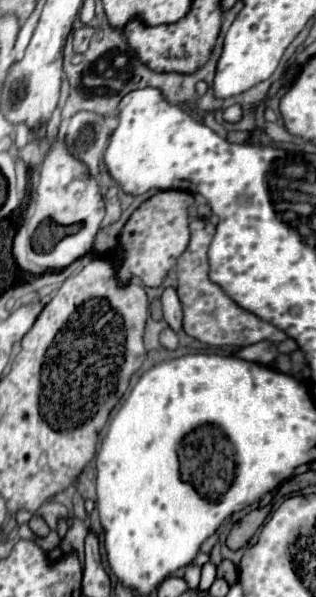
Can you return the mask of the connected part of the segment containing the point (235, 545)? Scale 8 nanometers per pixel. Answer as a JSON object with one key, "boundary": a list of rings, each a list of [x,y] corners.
{"boundary":[[[269,504],[262,508],[258,507],[254,509],[254,511],[250,511],[244,519],[240,519],[240,521],[232,527],[226,545],[228,545],[230,549],[242,549],[242,547],[252,539],[252,535],[256,533],[256,529],[264,523],[272,512],[272,506],[272,504]]]}

